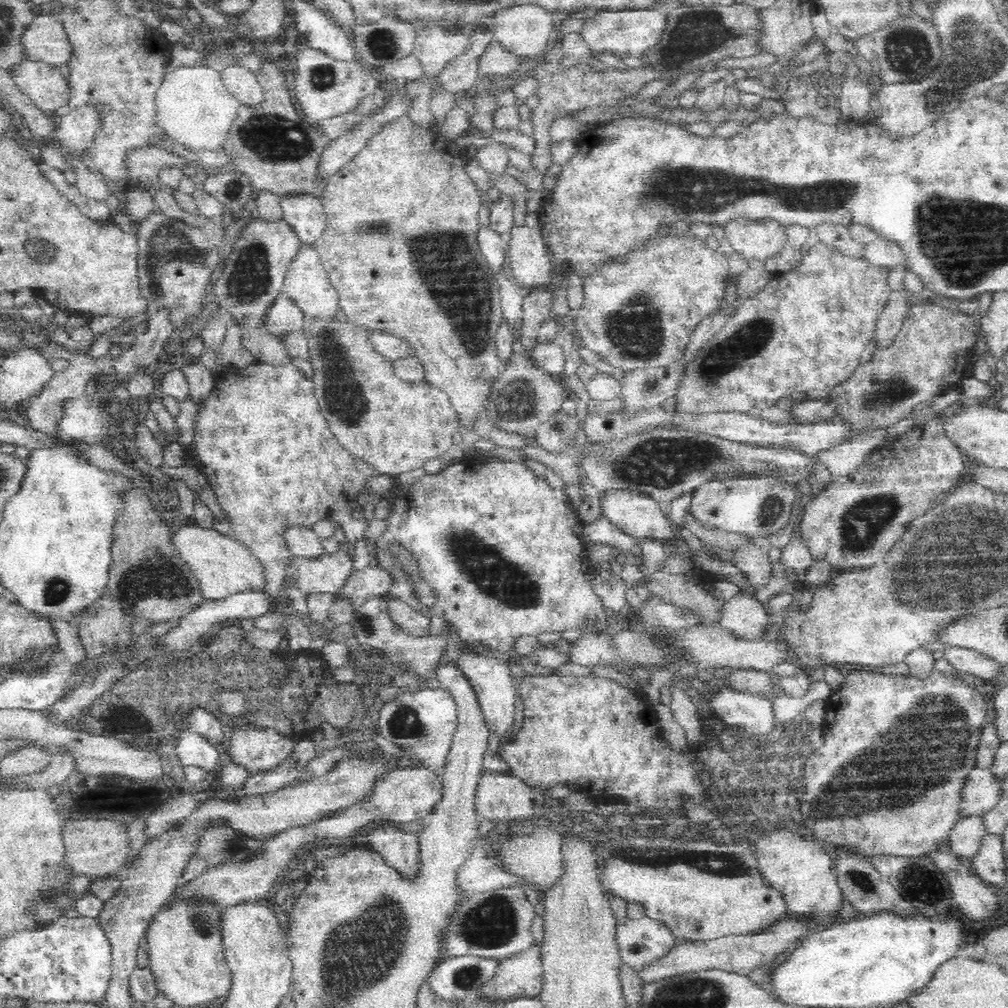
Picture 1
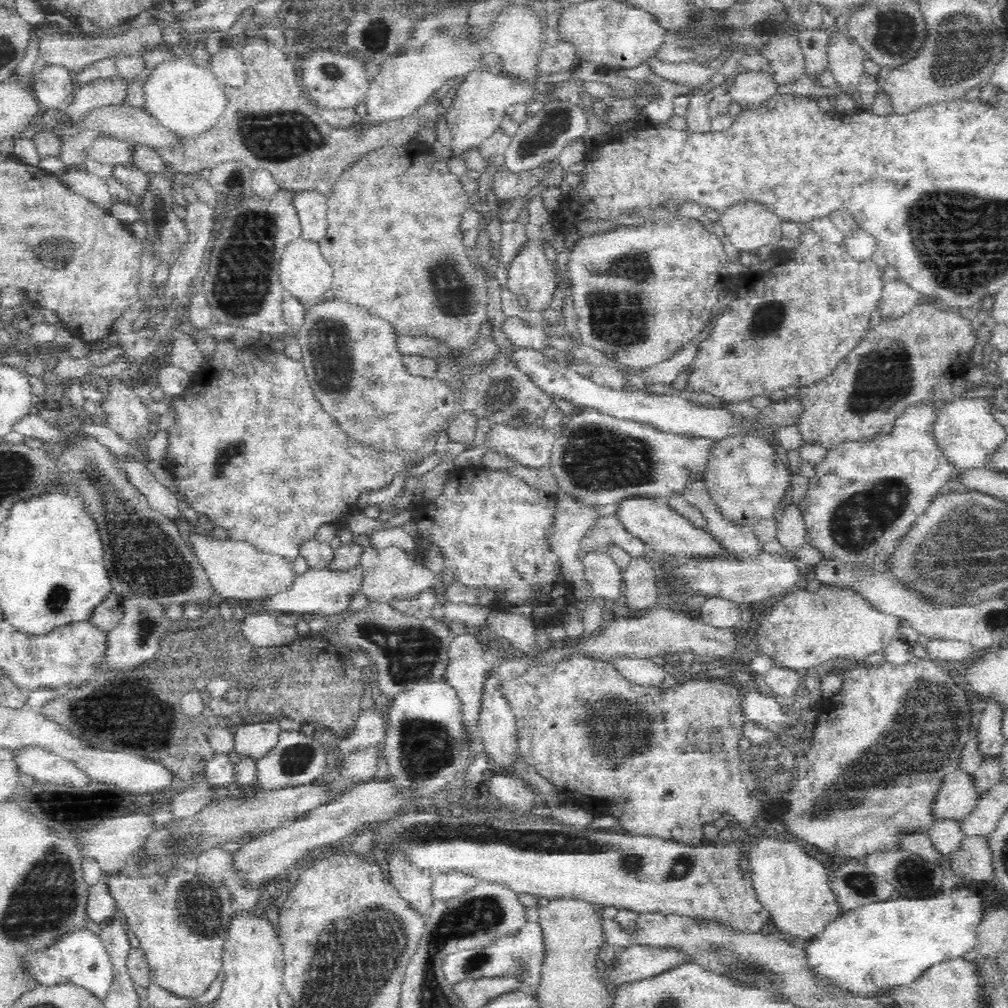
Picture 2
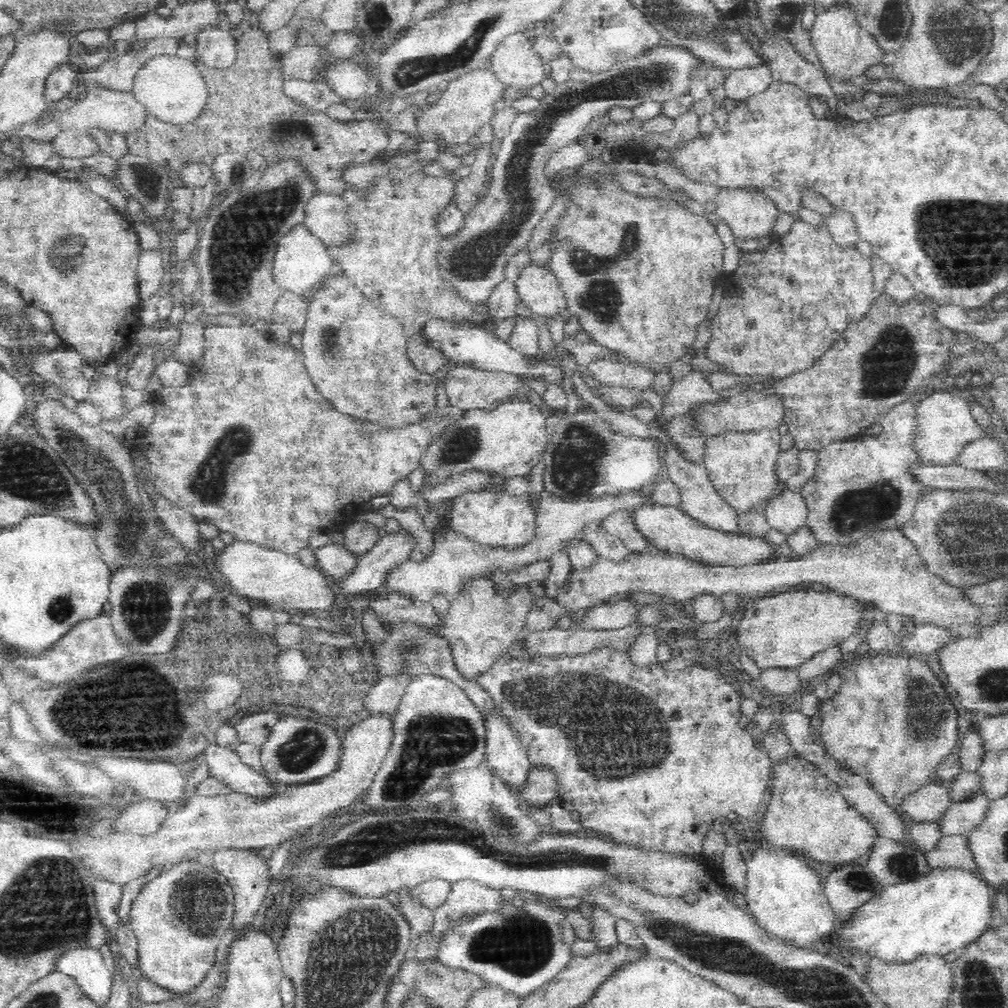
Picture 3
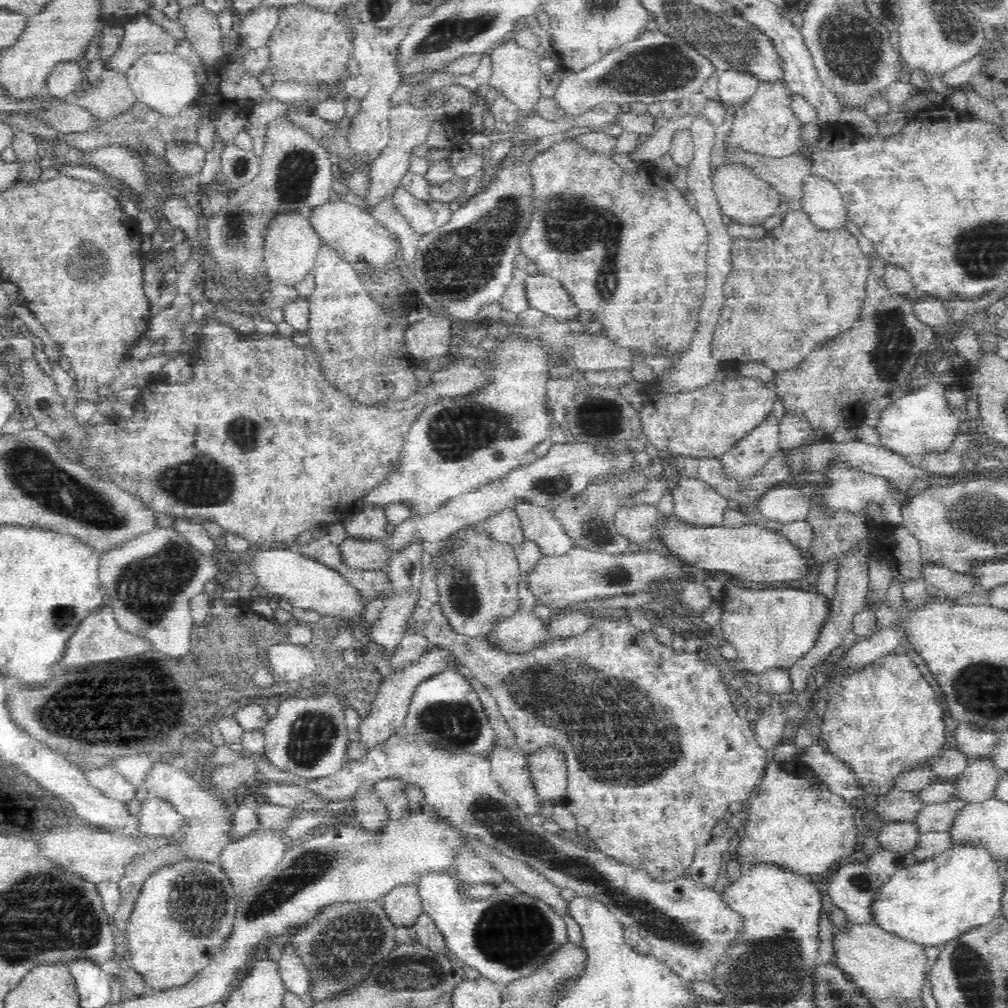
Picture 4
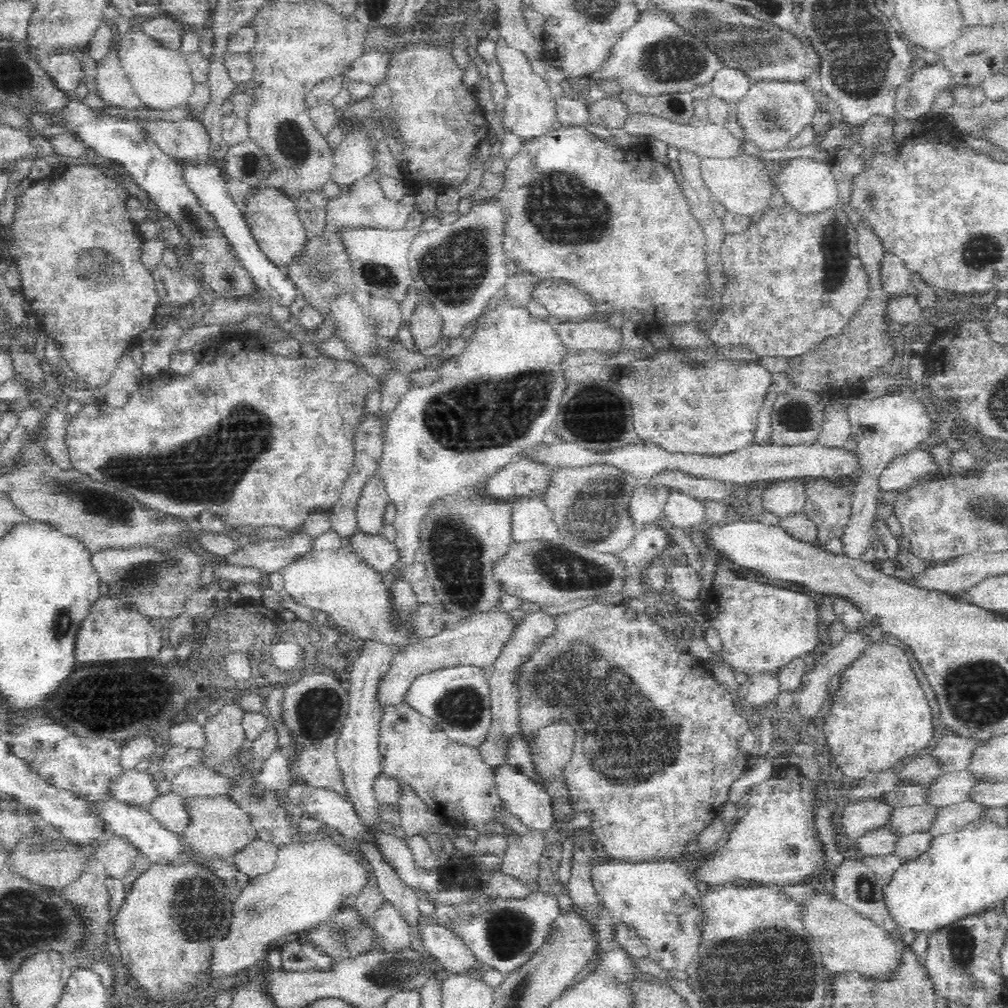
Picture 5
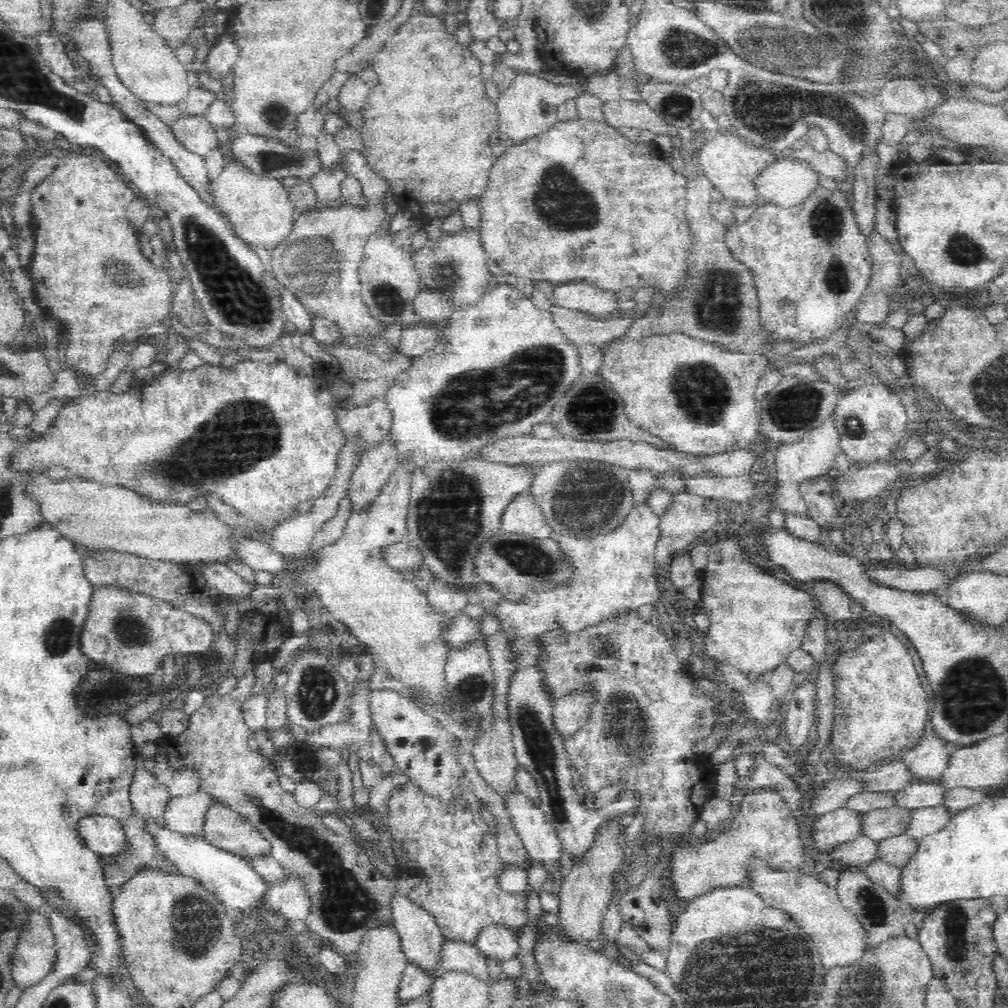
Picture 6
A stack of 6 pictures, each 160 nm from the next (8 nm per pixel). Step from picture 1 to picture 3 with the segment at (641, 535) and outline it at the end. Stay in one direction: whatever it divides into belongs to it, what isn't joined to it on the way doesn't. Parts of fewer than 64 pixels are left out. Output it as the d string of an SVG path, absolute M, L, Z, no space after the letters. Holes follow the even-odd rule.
M654 501L641 504L632 510L632 517L638 531L646 537L651 550L679 555L702 565L730 566L736 569L742 566L764 565L778 558L774 544L770 544L765 537L751 537L742 532L708 528L672 505L658 505Z

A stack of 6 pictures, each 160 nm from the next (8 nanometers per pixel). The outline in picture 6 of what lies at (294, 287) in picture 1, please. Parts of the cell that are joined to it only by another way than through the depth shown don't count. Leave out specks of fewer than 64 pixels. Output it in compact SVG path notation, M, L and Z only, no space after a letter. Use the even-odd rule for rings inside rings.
M233 160L223 164L216 178L208 177L207 191L216 209L223 213L236 234L254 248L272 250L292 228L296 209L289 200L288 189L282 180L256 174L242 161Z

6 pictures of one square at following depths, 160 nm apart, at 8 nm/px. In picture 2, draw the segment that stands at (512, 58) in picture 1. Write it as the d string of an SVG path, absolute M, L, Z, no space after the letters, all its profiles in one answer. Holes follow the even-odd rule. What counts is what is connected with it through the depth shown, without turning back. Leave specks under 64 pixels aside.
M476 70L466 76L466 80L458 86L458 92L452 100L452 106L446 110L446 128L450 130L452 155L478 149L501 126L506 110L516 104L529 104L537 96L532 84L515 82L500 72Z

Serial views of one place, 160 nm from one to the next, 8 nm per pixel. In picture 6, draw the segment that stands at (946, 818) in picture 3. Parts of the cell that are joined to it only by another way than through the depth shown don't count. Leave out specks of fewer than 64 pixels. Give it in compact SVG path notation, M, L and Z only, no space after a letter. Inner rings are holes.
M894 805L865 812L861 816L861 836L877 843L904 834L910 815L910 809Z

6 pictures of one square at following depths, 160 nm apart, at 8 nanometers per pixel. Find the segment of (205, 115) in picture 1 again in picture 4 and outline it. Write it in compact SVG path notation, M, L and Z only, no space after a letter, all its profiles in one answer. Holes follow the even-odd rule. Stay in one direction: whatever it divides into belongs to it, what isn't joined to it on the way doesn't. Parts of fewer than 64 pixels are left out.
M176 44L174 52L147 52L138 55L127 72L128 83L137 101L163 116L174 117L184 108L195 105L202 92L202 86L196 81L196 66L203 63L198 52L192 49L191 44L184 50L178 47Z

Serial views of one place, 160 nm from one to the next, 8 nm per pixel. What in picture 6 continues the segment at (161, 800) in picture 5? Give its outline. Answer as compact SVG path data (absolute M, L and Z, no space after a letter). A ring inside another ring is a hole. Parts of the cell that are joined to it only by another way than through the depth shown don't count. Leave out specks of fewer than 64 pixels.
M200 790L188 796L171 796L161 819L163 826L184 836L201 837L206 814L215 801L211 794Z

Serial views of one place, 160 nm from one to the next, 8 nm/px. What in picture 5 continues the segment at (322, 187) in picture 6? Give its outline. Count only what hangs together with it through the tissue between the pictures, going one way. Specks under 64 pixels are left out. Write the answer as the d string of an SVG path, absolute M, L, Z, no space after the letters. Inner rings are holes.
M355 121L355 130L344 136L342 143L334 150L329 182L338 186L351 186L375 170L374 153L376 142L362 132L361 122Z

